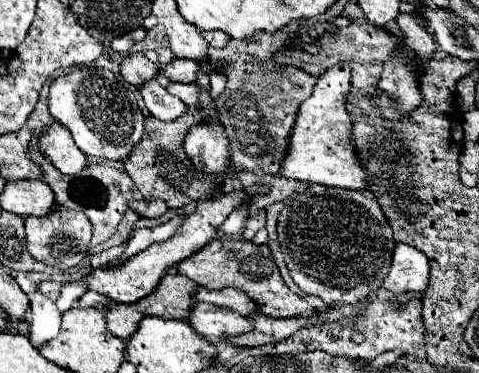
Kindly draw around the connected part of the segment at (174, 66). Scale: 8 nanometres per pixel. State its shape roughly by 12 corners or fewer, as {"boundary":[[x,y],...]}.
{"boundary":[[173,59],[161,71],[171,81],[193,83],[197,63]]}

